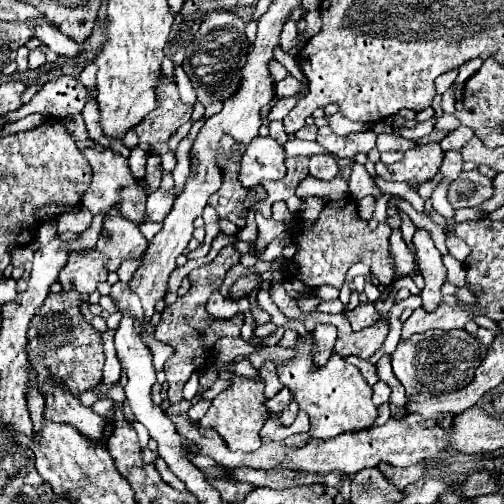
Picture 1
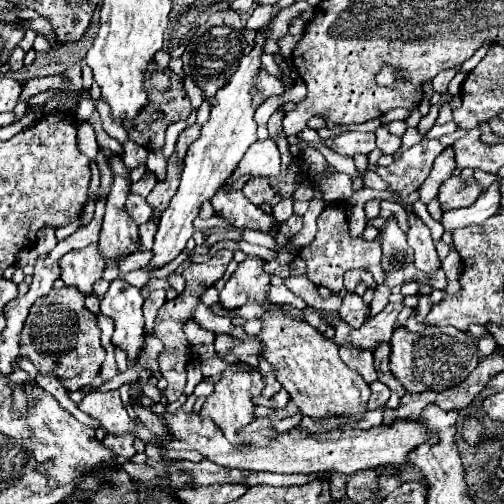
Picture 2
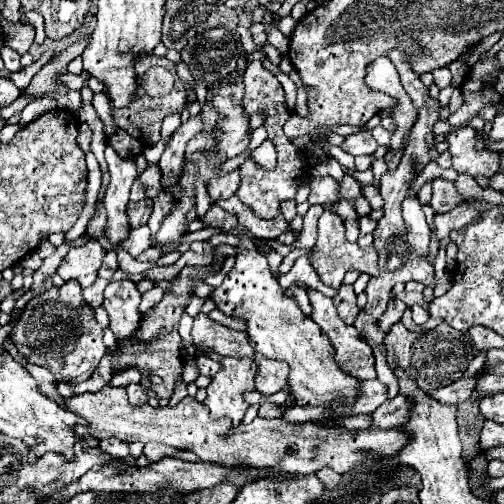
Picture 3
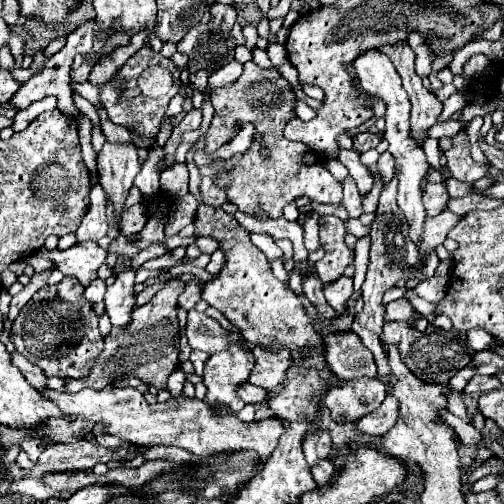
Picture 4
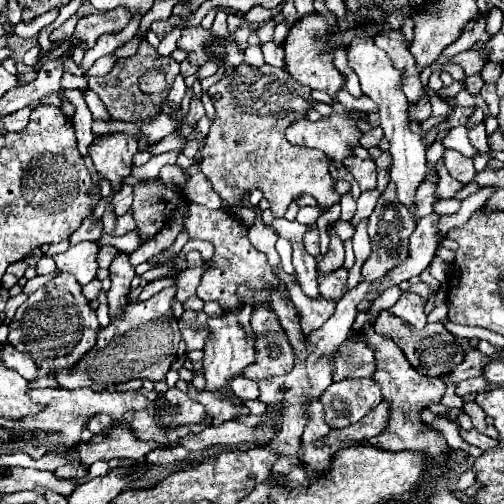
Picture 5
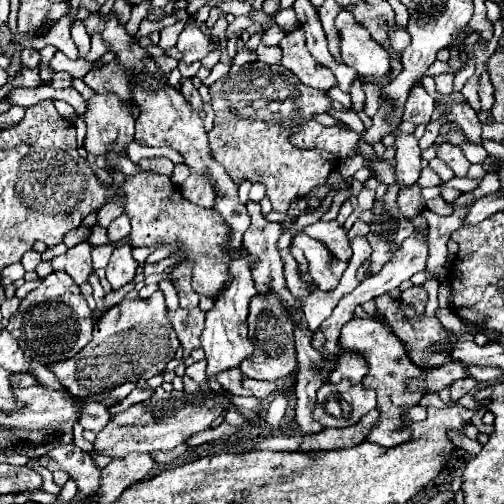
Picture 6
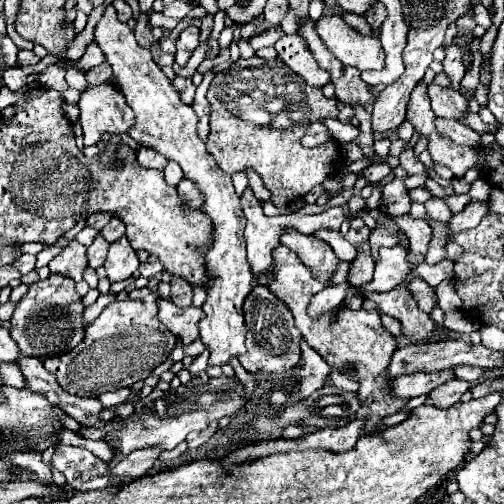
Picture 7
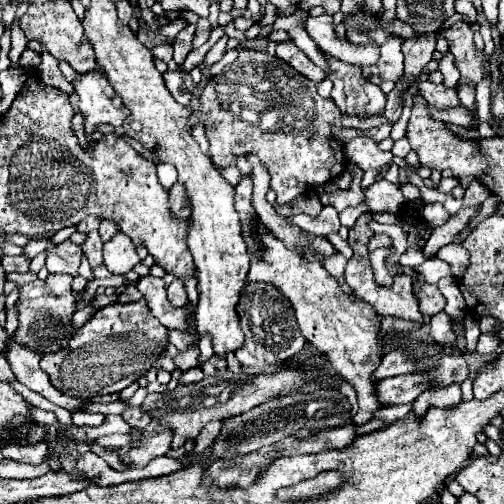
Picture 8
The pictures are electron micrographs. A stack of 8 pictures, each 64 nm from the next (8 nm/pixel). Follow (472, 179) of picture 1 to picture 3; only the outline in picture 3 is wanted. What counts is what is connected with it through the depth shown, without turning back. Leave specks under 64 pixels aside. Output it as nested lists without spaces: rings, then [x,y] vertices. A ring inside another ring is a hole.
[[[442,178],[432,182],[432,200],[430,200],[430,208],[434,210],[434,214],[440,212],[448,212],[452,210],[460,200],[464,200],[462,196],[458,196],[454,182],[446,182]]]

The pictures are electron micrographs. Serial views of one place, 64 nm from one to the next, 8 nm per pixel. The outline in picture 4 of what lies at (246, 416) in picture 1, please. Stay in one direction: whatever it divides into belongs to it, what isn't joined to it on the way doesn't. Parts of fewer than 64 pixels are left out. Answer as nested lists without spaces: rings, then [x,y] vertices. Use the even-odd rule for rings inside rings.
[[[232,344],[232,348],[212,354],[204,364],[202,378],[208,388],[204,402],[206,404],[222,402],[232,410],[244,408],[244,402],[236,394],[236,386],[248,380],[252,368],[254,368],[254,356],[250,348],[240,350],[236,348],[236,344]]]

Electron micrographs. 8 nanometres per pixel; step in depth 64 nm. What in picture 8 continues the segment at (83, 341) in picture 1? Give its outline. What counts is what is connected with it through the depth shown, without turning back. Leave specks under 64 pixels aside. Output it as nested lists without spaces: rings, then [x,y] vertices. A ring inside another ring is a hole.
[[[50,274],[46,280],[34,280],[24,286],[20,286],[20,326],[14,334],[16,342],[40,352],[56,352],[68,344],[68,338],[76,332],[72,328],[70,318],[74,314],[76,298],[70,294],[72,276],[68,274]]]

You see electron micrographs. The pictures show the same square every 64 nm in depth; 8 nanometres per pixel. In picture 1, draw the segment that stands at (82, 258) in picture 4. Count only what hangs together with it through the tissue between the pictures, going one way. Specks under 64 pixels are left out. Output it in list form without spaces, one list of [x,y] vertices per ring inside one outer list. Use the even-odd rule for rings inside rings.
[[[96,248],[70,252],[68,262],[60,272],[60,284],[64,290],[76,288],[80,294],[92,294],[96,284],[106,280],[107,258]]]

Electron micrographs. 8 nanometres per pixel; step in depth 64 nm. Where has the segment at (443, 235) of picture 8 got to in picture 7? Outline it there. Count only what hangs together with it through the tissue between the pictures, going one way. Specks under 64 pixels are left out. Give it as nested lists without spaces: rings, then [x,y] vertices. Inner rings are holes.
[[[472,200],[470,204],[466,204],[466,208],[464,208],[462,212],[454,214],[454,216],[448,220],[446,240],[452,240],[452,236],[454,236],[456,232],[462,232],[462,230],[468,230],[468,228],[478,226],[484,216],[486,216],[486,202]]]

